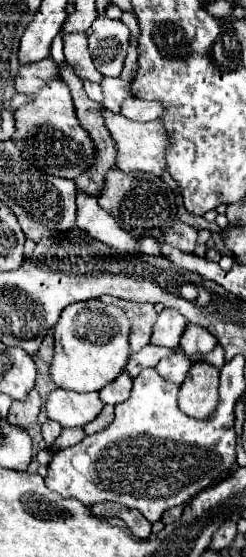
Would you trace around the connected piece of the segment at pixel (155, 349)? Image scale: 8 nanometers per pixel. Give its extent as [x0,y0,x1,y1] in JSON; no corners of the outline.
[126,344,174,378]

